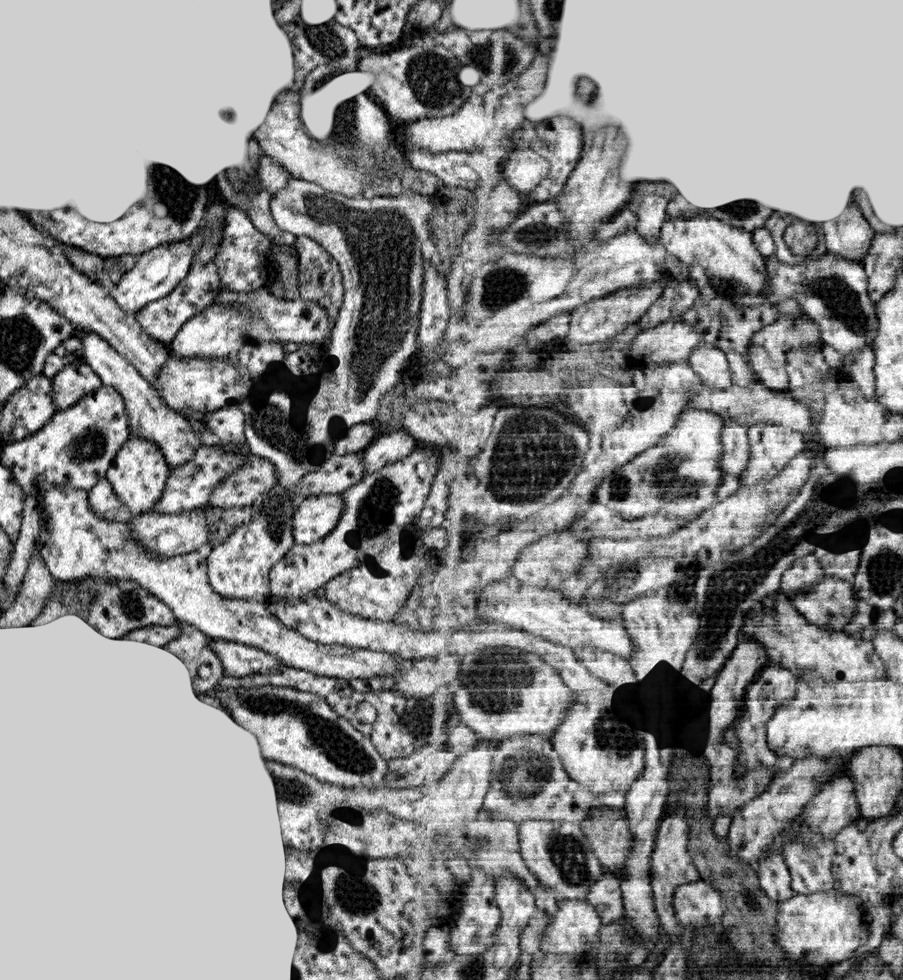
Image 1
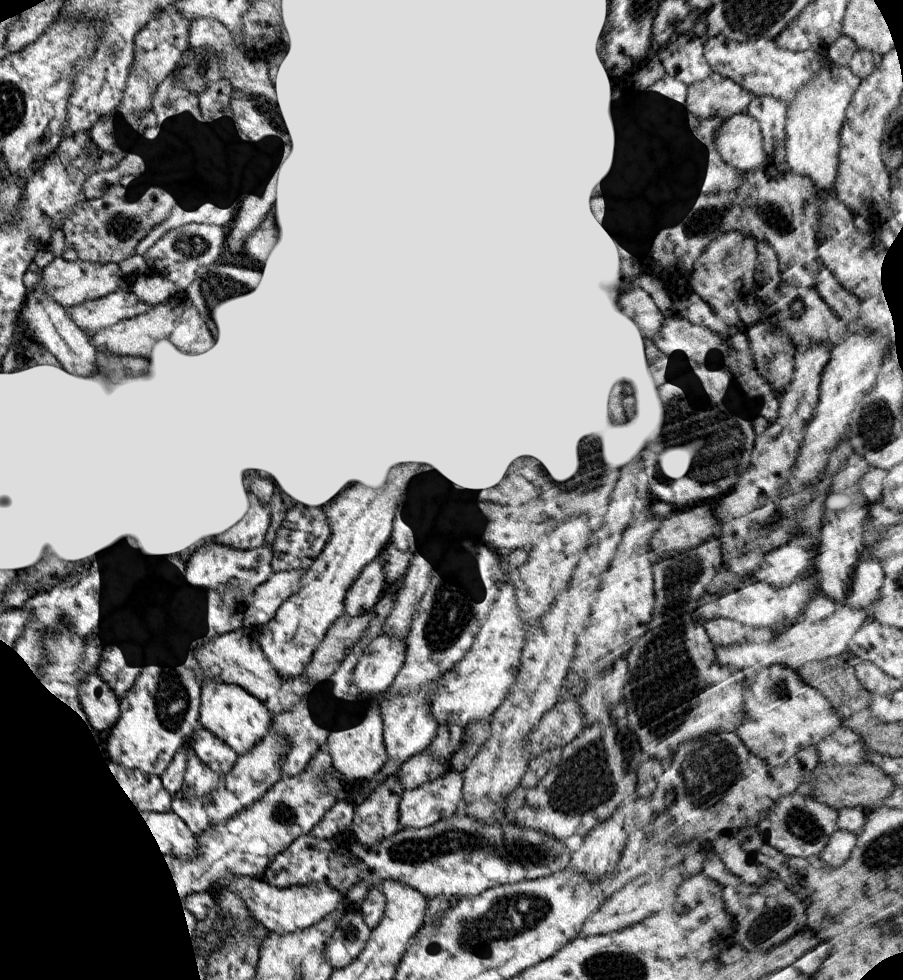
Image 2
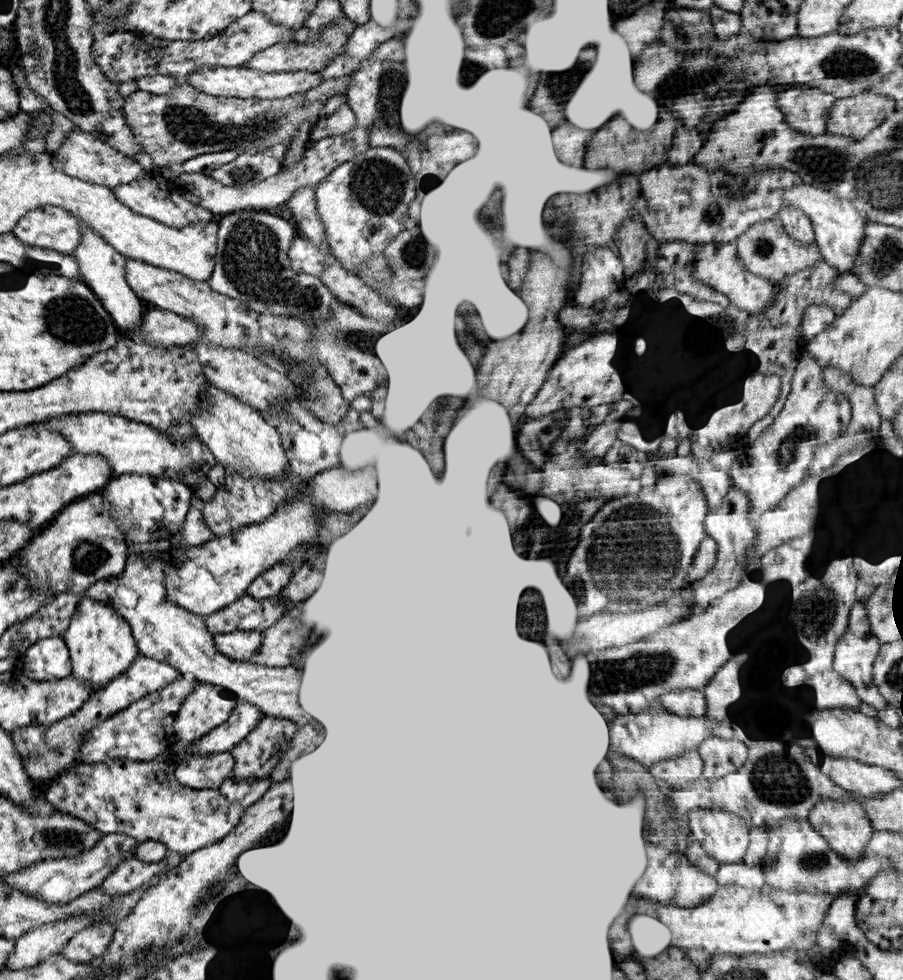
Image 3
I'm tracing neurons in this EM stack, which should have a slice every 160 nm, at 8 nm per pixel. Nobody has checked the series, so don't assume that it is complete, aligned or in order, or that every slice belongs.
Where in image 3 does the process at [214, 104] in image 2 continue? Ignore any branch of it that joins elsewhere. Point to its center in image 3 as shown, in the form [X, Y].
[123, 57]

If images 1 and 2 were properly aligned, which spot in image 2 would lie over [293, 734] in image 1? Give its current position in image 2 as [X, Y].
[485, 860]

